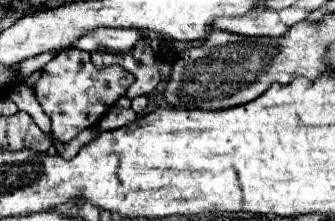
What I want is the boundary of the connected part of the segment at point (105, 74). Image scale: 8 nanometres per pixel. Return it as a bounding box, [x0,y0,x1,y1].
[34,48,134,140]

